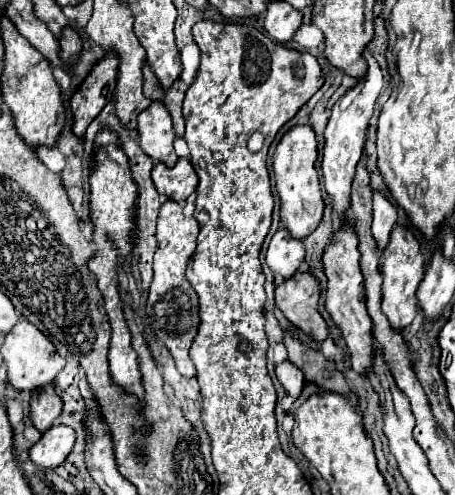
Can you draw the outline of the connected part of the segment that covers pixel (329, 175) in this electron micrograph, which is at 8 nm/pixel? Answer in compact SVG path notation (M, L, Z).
M365 51L365 59L369 63L369 71L363 79L359 79L359 85L349 89L333 107L331 119L325 129L325 147L323 147L323 179L325 179L325 191L329 193L333 201L333 211L339 215L341 223L347 221L347 209L349 209L349 195L351 195L351 183L355 179L355 167L363 155L363 147L367 141L367 127L369 119L375 109L375 101L379 97L379 91L383 87L383 73L377 61L371 57L369 51Z

